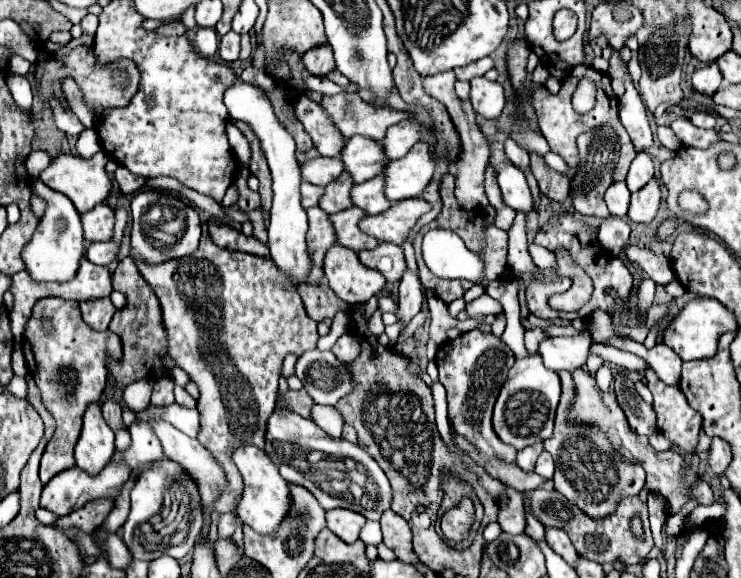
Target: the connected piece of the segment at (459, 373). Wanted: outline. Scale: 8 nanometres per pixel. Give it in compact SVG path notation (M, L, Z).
M464 333L458 339L446 341L436 353L436 365L440 371L440 381L448 395L448 413L454 429L468 437L480 451L482 457L498 457L502 461L514 463L516 449L502 443L492 429L492 407L498 397L500 387L506 381L508 369L514 365L514 353L504 345L502 339L482 333Z

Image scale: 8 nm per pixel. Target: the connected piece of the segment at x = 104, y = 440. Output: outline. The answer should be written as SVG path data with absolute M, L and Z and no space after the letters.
M90 403L84 413L82 435L76 445L76 465L88 475L98 475L114 455L114 431L102 419L100 403Z

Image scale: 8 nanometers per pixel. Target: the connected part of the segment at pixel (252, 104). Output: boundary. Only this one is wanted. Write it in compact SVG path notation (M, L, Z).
M240 79L224 93L224 103L228 107L228 113L232 119L236 121L246 121L254 133L260 139L262 151L266 153L270 171L272 171L272 179L274 179L274 203L270 209L270 223L268 223L268 247L270 247L270 257L274 259L274 263L280 267L282 273L288 275L288 279L294 285L304 283L304 277L310 271L310 257L306 251L306 231L308 231L308 219L306 219L306 211L300 205L300 165L296 161L296 145L292 135L284 129L284 125L280 125L272 105L266 97L266 93L252 85L245 83Z

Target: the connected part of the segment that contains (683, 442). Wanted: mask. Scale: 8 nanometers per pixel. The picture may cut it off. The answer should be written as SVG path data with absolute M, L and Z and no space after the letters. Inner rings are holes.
M650 367L646 369L644 377L648 389L654 395L654 409L658 411L658 431L676 447L682 447L682 451L694 453L702 427L700 413L696 413L688 405L684 393L678 387L662 383Z

